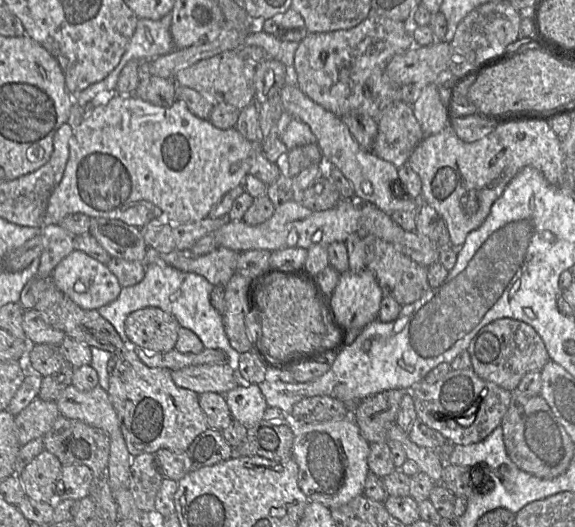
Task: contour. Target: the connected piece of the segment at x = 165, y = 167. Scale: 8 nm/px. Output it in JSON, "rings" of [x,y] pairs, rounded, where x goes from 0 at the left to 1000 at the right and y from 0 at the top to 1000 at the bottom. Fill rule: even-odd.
{"rings":[[[202,178],[186,197],[163,205],[134,237],[120,268],[120,302],[108,342],[90,364],[82,397],[80,423],[103,425],[122,406],[143,404],[157,414],[184,414],[209,417],[223,427],[245,433],[256,425],[330,425],[363,410],[367,398],[383,383],[388,372],[416,351],[433,330],[442,300],[456,288],[456,269],[428,266],[407,241],[381,245],[363,228],[339,220],[317,192],[306,192],[294,203],[280,203],[254,194],[237,180]]]}

